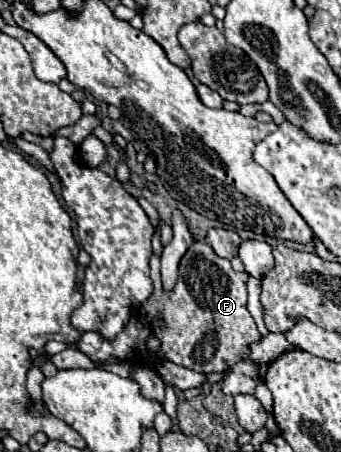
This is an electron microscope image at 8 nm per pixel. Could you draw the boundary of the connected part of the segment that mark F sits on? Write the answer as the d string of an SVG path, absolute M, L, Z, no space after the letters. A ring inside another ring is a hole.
M193 241L187 253L183 255L179 263L179 279L177 285L171 291L165 291L159 283L159 267L157 267L157 255L151 255L149 261L151 267L151 279L153 279L153 293L147 301L143 301L143 311L147 321L163 319L163 325L153 327L153 337L161 341L161 355L163 359L187 367L197 373L211 373L211 371L227 371L231 365L241 361L245 353L249 351L249 345L259 341L261 333L247 311L247 273L237 273L227 259L221 259L205 241Z

